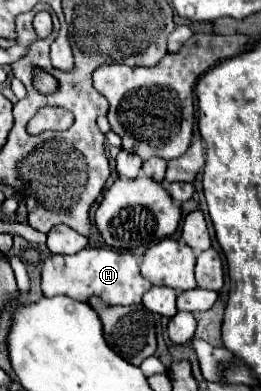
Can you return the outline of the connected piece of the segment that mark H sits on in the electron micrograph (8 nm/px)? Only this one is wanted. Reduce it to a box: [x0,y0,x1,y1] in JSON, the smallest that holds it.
[42,247,152,305]

